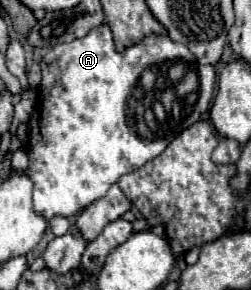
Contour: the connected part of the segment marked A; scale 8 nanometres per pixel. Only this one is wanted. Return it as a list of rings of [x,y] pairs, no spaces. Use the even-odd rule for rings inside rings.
[[[107,24],[93,28],[83,38],[53,46],[41,60],[41,72],[43,80],[29,120],[27,152],[29,176],[35,184],[33,208],[47,220],[57,214],[69,218],[81,212],[97,198],[103,198],[121,176],[157,158],[177,134],[203,116],[211,106],[217,84],[215,68],[199,64],[187,46],[173,42],[167,34],[149,34],[139,44],[117,52]]]

